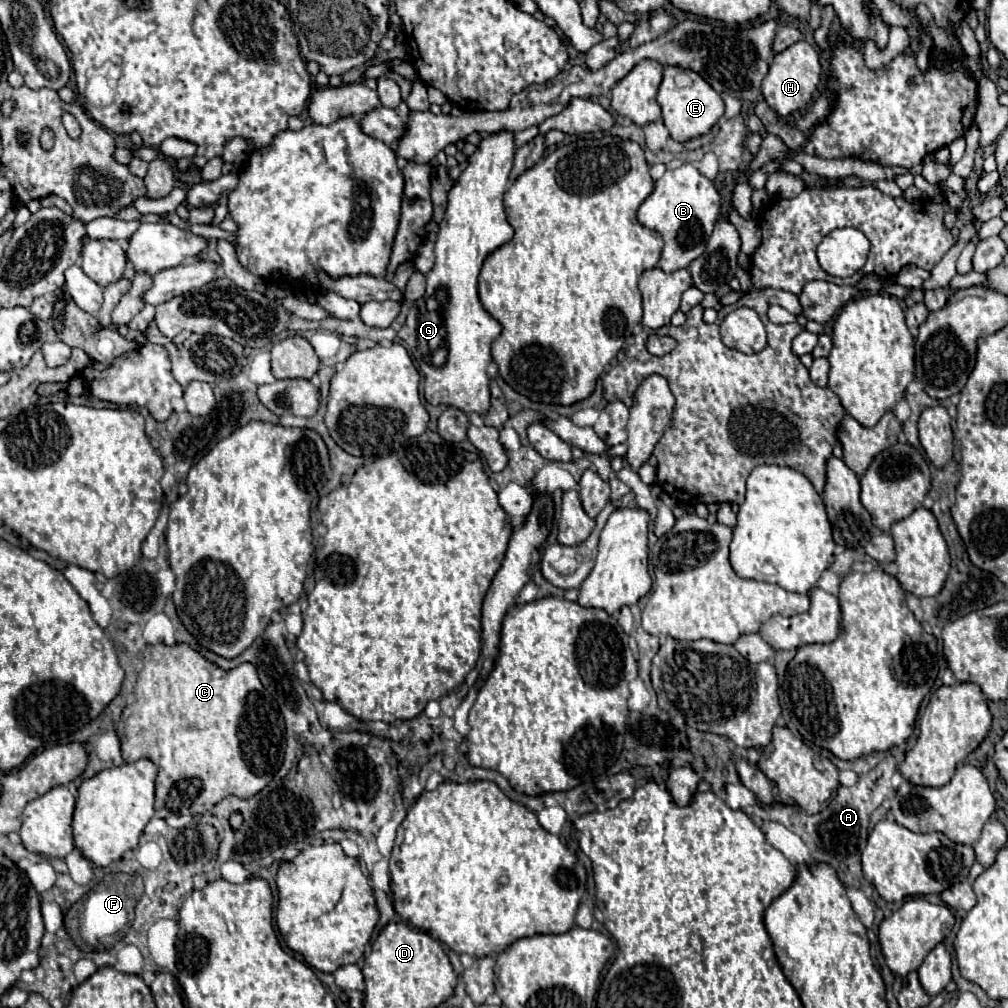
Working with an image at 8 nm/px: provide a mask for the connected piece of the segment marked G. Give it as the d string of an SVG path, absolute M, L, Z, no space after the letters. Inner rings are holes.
M499 131L479 143L475 155L469 157L467 169L457 179L457 185L449 191L449 205L443 221L439 223L439 237L435 243L435 265L427 279L425 295L409 309L405 325L399 329L399 339L411 351L415 365L419 365L425 375L425 399L431 405L449 405L467 415L479 413L485 415L491 407L489 375L487 367L491 363L491 343L503 331L501 323L493 319L481 305L477 291L477 277L483 267L483 261L497 251L501 245L513 239L513 227L509 225L503 209L503 193L509 185L509 171L513 165L515 145L511 131Z

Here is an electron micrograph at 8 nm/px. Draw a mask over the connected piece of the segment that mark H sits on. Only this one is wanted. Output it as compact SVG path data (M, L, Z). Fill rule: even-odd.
M797 41L789 49L775 55L773 65L769 67L769 73L763 81L763 97L767 105L779 115L779 117L791 117L795 111L805 109L809 101L813 99L813 93L817 91L821 83L821 65L817 51L807 41Z

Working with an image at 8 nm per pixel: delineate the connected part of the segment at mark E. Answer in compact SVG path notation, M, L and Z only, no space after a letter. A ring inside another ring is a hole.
M665 67L663 83L657 93L657 103L663 109L665 127L669 129L671 137L679 143L707 135L723 115L721 95L703 77L697 77L697 73L689 73L687 69L677 67Z

